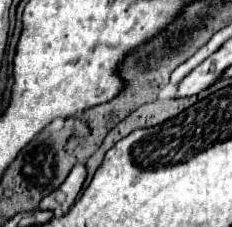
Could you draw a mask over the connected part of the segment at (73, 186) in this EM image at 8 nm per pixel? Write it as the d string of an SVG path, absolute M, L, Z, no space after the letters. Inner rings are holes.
M82 163L74 165L70 175L66 177L66 181L54 193L46 195L40 201L40 209L52 209L52 211L64 209L64 211L68 211L70 205L74 203L74 199L78 197L84 179L86 179L86 165L82 165Z

